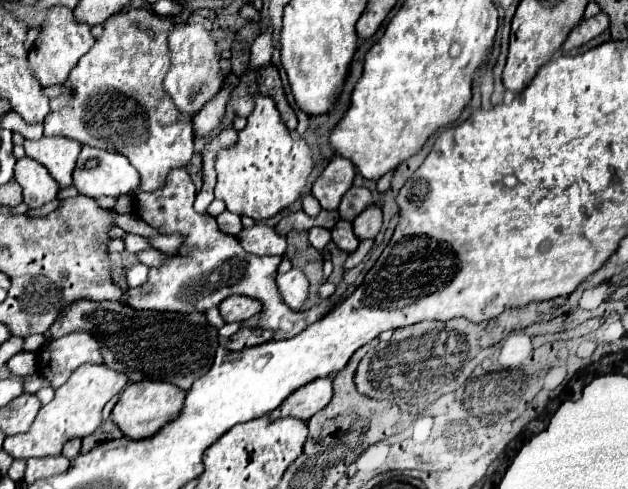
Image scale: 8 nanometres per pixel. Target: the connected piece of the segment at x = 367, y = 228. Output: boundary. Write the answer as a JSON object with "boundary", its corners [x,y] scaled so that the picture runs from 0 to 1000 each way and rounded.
{"boundary":[[[594,417],[591,425],[584,425],[584,434],[575,434],[562,450],[562,474],[568,487],[597,487],[600,474],[607,470],[607,458],[610,458],[607,429],[600,417]]]}

